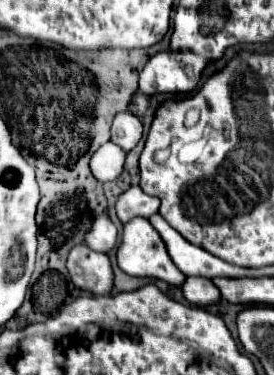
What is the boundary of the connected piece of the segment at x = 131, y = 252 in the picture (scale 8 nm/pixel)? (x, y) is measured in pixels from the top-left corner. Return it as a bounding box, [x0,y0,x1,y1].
[116,217,186,287]

